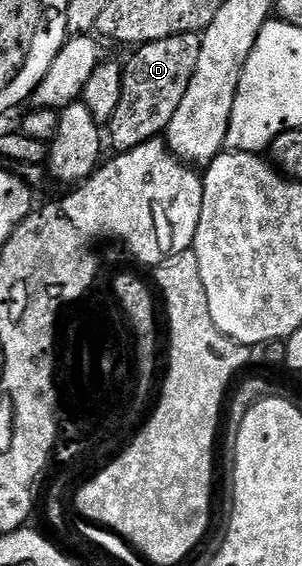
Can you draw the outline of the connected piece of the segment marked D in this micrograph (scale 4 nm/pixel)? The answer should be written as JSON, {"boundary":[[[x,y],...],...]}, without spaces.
{"boundary":[[[197,32],[173,34],[169,38],[161,38],[157,42],[140,44],[134,49],[131,61],[123,64],[123,81],[121,82],[121,102],[113,113],[109,125],[109,144],[115,147],[116,153],[128,152],[150,140],[160,139],[166,133],[169,122],[173,122],[173,114],[185,98],[185,90],[189,90],[189,82],[193,82],[193,73],[197,70],[197,62],[201,59],[202,35]]]}

